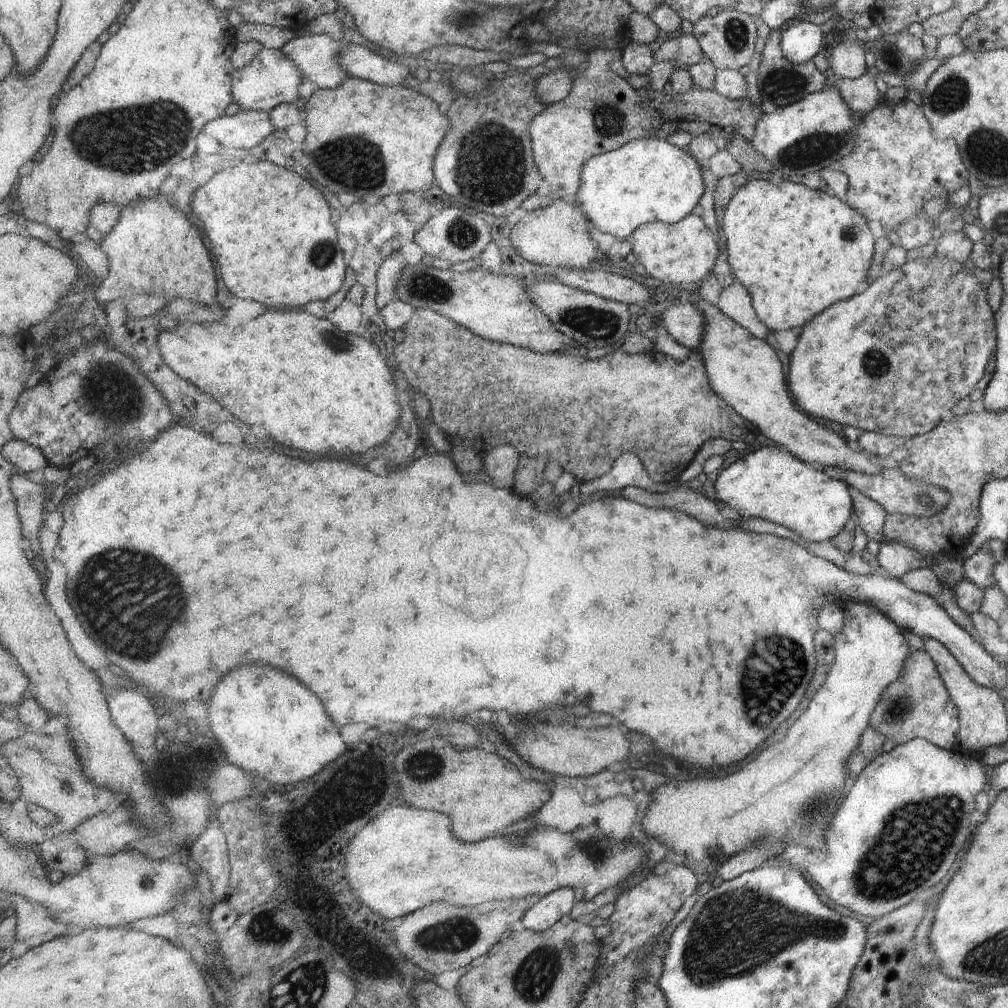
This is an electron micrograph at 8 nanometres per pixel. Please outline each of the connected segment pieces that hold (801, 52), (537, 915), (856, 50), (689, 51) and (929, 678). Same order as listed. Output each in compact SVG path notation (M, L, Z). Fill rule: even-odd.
M799 18L780 30L781 55L793 65L808 62L822 51L821 35L817 20Z
M571 888L554 891L526 911L522 919L524 926L528 930L546 932L558 924L565 914L569 915L577 902L576 892Z
M847 39L826 53L828 68L840 79L857 79L866 72L864 42Z
M679 34L664 42L657 52L656 61L679 60L683 65L691 67L703 60L704 55L692 34Z
M911 650L900 671L900 678L884 689L868 722L890 745L901 745L921 738L939 749L956 749L956 709L948 698L933 662L924 651Z

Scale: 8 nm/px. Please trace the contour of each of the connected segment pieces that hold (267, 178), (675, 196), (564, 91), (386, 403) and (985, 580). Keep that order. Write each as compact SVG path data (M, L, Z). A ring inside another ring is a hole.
M246 159L236 166L217 172L207 183L197 188L191 197L191 208L198 214L203 229L212 244L212 254L216 256L220 276L224 278L227 288L233 294L237 294L239 298L253 298L253 300L257 300L257 302L261 302L261 304L265 304L269 308L307 306L309 303L329 300L331 296L337 294L343 288L348 266L345 264L343 250L339 248L339 234L337 234L335 222L331 222L331 216L333 216L331 208L329 208L325 196L321 194L321 190L315 188L309 180L301 178L299 174L295 174L295 172L291 172L287 168L281 168L281 166L269 161Z
M648 137L587 160L573 201L581 206L596 233L607 232L629 240L645 224L660 221L673 225L687 219L703 190L699 162L689 151L664 139Z
M558 69L537 78L535 92L537 92L539 100L546 105L565 100L571 94L574 82L573 76L577 74L577 71Z
M269 310L267 314L263 314L263 316L255 318L255 320L251 320L249 324L245 324L245 326L241 326L241 328L229 328L229 326L225 326L225 324L192 323L188 318L184 318L179 322L174 332L171 332L171 330L164 330L163 334L161 334L161 338L159 338L159 350L161 350L161 356L165 359L165 362L167 362L181 378L185 378L187 382L191 382L193 386L197 386L197 388L200 388L205 394L211 394L217 402L220 402L229 412L232 412L238 418L238 422L244 425L244 427L251 429L247 424L251 424L251 426L265 426L265 430L267 430L279 444L283 444L283 446L297 448L297 450L305 450L305 452L311 452L311 454L333 454L333 456L337 456L337 454L355 454L355 452L361 454L361 452L367 452L367 450L371 450L371 448L383 444L383 442L391 436L391 432L395 432L395 430L401 426L402 421L404 421L401 406L399 405L399 398L397 398L397 394L395 394L395 387L397 386L393 379L393 374L391 374L393 368L386 365L386 348L387 346L382 342L369 342L369 340L365 340L365 338L361 338L361 336L357 336L357 334L345 334L345 332L339 330L333 322L329 322L329 320L319 320L317 316L309 314L306 310L303 310L303 312L279 312L279 310Z
M980 547L971 557L962 559L962 568L966 580L981 591L988 587L997 586L995 578L992 576L995 566L992 553L983 547Z

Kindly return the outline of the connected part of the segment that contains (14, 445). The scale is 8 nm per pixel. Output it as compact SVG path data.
M11 440L3 448L2 454L13 465L17 466L17 470L22 474L29 474L29 472L35 472L35 470L44 470L44 468L50 466L45 454L39 448L23 440Z

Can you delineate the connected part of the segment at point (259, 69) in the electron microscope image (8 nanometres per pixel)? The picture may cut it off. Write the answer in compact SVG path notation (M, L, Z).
M264 48L249 66L235 71L233 102L241 110L269 114L281 104L296 103L301 98L299 86L303 83L303 76L301 76L299 68L281 52L281 49Z

